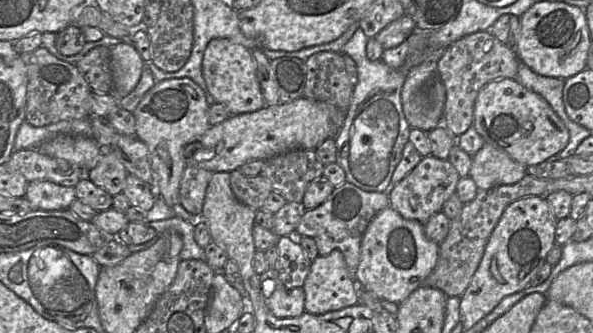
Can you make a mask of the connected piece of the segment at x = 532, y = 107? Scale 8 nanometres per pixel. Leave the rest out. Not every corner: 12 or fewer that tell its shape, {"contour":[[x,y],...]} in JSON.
{"contour":[[516,79],[478,92],[473,125],[528,167],[562,151],[569,132]]}

